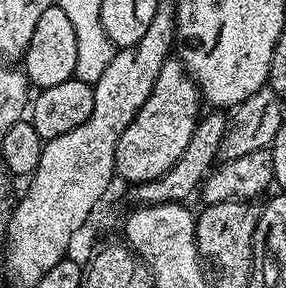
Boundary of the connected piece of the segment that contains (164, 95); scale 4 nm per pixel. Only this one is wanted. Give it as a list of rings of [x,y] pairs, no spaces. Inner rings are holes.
[[[177,58],[165,60],[147,102],[143,102],[131,126],[123,130],[119,146],[115,146],[116,175],[120,179],[122,176],[130,180],[130,185],[136,186],[159,178],[159,174],[171,170],[171,166],[179,162],[179,154],[187,150],[187,142],[191,142],[191,134],[195,134],[202,112],[201,91],[197,89],[193,77],[185,71],[184,64]]]

